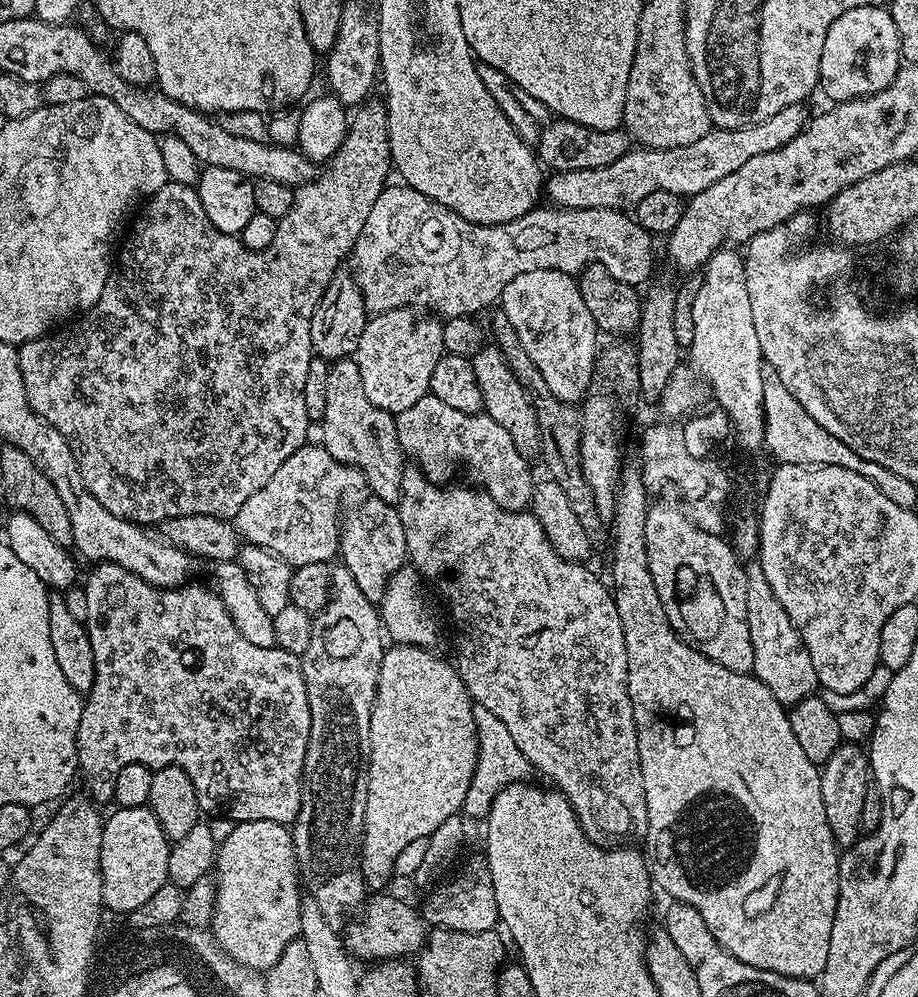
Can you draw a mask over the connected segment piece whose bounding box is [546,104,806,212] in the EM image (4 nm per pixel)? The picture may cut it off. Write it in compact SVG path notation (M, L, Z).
M804 104L786 106L786 110L778 110L766 122L758 122L741 128L713 127L698 142L690 142L690 146L677 148L645 148L636 146L623 154L617 161L598 169L570 169L553 171L546 180L546 196L557 208L573 208L574 210L590 210L605 208L615 212L635 209L642 198L654 194L654 190L666 190L681 198L691 198L702 190L714 186L726 174L734 174L741 166L746 166L750 158L758 158L758 154L770 154L770 150L778 150L786 146L800 132L806 123Z

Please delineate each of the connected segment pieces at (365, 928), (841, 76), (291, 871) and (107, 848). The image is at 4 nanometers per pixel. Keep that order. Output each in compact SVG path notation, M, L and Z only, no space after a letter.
M384 894L373 895L373 896L376 896L376 897L374 897L373 900L372 900L372 897L371 897L371 899L369 899L367 901L366 909L368 908L368 917L366 917L365 920L358 921L357 924L352 924L352 925L349 926L348 936L347 936L347 932L346 932L346 948L347 948L347 951L349 953L351 953L351 955L353 957L355 957L355 959L357 961L372 960L372 961L368 961L368 962L378 962L378 961L383 962L383 961L385 961L389 958L412 958L412 957L415 957L417 955L417 953L419 953L421 951L421 949L423 949L424 941L427 940L427 938L428 938L428 934L429 934L429 931L430 931L429 925L425 924L424 918L423 918L423 916L420 915L419 911L417 911L417 909L415 907L411 908L411 906L408 905L406 901L399 900L399 898L396 897L396 896L380 896L380 895L384 895Z
M875 6L846 10L846 14L842 14L826 34L818 88L832 102L857 100L890 86L901 67L898 26L894 26L891 11L887 7Z
M241 820L233 823L230 838L219 841L216 862L216 905L210 931L220 949L242 966L261 974L268 971L282 955L290 941L300 935L300 897L302 881L292 845L292 833L285 825L265 820Z
M147 806L143 808L117 807L116 813L104 821L102 830L102 894L104 895L105 909L113 908L116 912L127 914L138 910L142 902L150 902L150 897L163 886L169 883L168 853L170 841L168 835L162 830L156 815Z

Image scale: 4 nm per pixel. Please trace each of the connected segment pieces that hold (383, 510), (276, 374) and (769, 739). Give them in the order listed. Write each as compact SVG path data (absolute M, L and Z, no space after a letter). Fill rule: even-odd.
M367 498L357 508L352 508L343 513L340 525L340 550L338 553L343 567L350 570L354 582L358 582L358 590L366 594L366 598L373 602L380 601L384 596L386 586L392 575L400 568L405 567L408 551L406 550L406 534L402 534L402 518L398 518L395 506L375 498Z
M376 98L359 105L351 113L348 133L342 146L327 161L325 168L328 169L321 176L319 173L310 183L301 184L295 189L290 210L286 210L282 219L276 222L274 242L270 242L270 246L261 252L251 252L236 236L220 232L218 226L206 218L206 210L202 210L200 195L193 185L169 180L153 196L143 201L142 207L135 213L136 221L134 216L132 229L129 230L124 245L121 248L119 245L118 259L108 273L108 281L98 302L94 302L92 308L64 326L69 328L61 327L51 334L19 345L16 357L18 370L22 370L22 386L26 390L28 405L42 419L53 424L62 438L66 438L78 462L84 488L90 490L90 494L94 494L94 498L98 498L98 502L102 502L110 514L118 514L118 518L141 526L160 526L165 520L186 514L234 518L238 510L242 510L246 498L250 498L254 490L262 490L262 486L270 482L274 470L278 470L278 466L282 466L290 454L304 447L309 439L310 423L306 416L303 391L306 374L314 357L310 342L310 318L314 318L314 310L326 286L330 286L337 272L341 271L343 264L340 263L349 259L378 194L389 183L388 172L390 176L393 171L389 142L388 109Z
M625 467L620 473L620 486L616 489L616 522L612 528L610 526L610 548L612 546L612 576L616 579L614 595L618 606L618 618L622 618L622 630L626 634L628 693L634 706L642 786L646 786L648 825L642 830L642 848L652 873L652 883L659 891L661 888L666 895L672 896L668 898L675 903L694 906L694 910L702 914L702 922L710 926L710 934L714 934L716 941L730 954L734 954L738 962L746 962L746 966L758 966L758 970L770 970L790 978L815 981L826 970L828 935L834 930L834 905L840 889L841 858L836 839L830 830L830 822L826 822L820 768L814 762L810 762L810 758L806 758L802 746L794 739L794 730L790 730L785 705L780 704L778 698L770 694L770 690L766 690L761 680L747 672L726 670L726 666L718 666L718 662L706 659L703 651L682 638L681 633L677 632L666 618L662 598L658 598L658 590L654 590L654 578L650 578L650 562L646 558L646 514L649 507L650 493L640 476L639 467Z

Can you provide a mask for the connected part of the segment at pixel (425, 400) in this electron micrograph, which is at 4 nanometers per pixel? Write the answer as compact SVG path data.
M429 394L418 398L418 402L414 402L414 406L408 407L407 410L395 413L395 418L400 448L405 457L425 476L440 478L436 476L446 475L455 464L465 464L472 471L473 478L477 480L473 481L483 491L488 492L490 498L494 498L494 502L498 502L500 508L508 512L523 512L531 505L534 475L532 476L531 470L528 469L529 457L518 454L514 441L510 439L510 434L506 434L503 426L498 426L498 422L494 422L494 418L489 416L487 411L453 410L450 406L446 406L446 402Z

